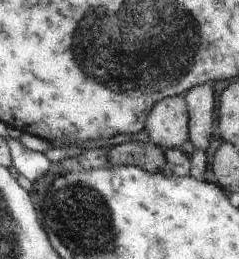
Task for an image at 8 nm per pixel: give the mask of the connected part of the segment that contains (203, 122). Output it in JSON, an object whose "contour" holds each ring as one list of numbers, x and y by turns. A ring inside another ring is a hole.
{"contour":[[205,82,191,88,184,95,189,110,189,136,195,150,205,152,209,148,213,132,213,110,215,108,214,84]]}

